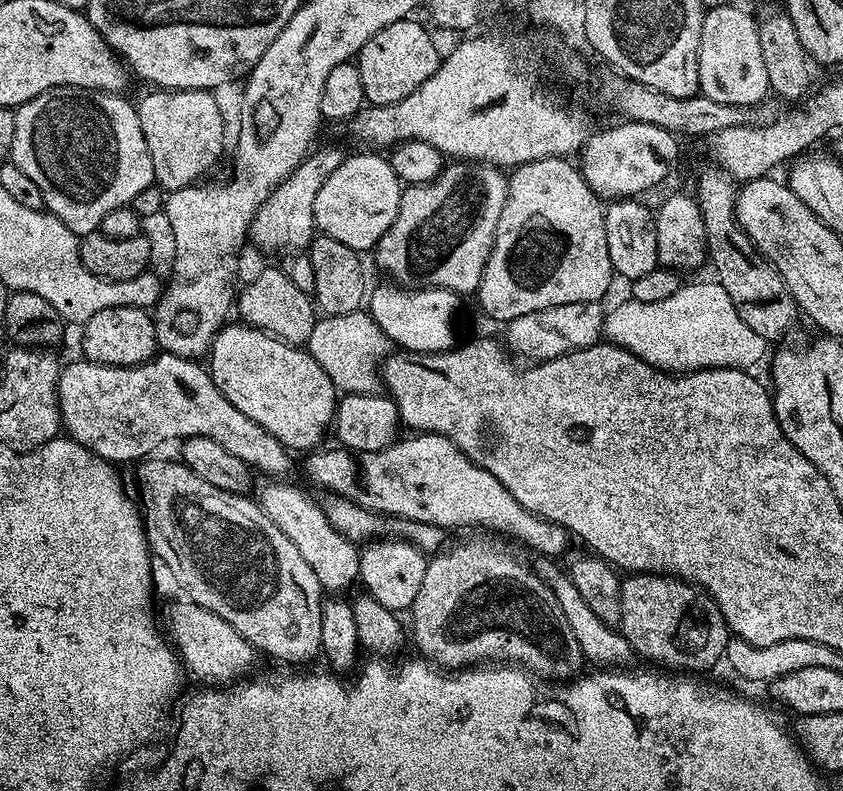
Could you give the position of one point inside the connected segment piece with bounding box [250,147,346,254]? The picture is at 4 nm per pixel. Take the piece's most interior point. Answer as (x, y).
(285, 223)

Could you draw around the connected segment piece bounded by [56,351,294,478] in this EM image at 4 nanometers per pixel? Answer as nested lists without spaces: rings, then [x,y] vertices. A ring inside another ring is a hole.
[[[166,351],[154,355],[145,364],[134,366],[106,366],[77,358],[73,364],[65,363],[61,367],[56,383],[56,397],[60,403],[63,431],[84,448],[90,449],[95,456],[101,456],[113,465],[121,466],[131,460],[143,461],[167,440],[176,439],[176,442],[180,442],[190,436],[205,436],[218,442],[218,446],[222,446],[228,453],[234,454],[234,458],[242,458],[242,462],[246,462],[257,473],[265,472],[268,475],[265,477],[291,477],[288,475],[292,472],[293,453],[282,442],[278,442],[270,430],[262,430],[258,422],[246,418],[246,414],[242,414],[234,402],[227,400],[212,380],[212,373],[196,360],[186,360]]]

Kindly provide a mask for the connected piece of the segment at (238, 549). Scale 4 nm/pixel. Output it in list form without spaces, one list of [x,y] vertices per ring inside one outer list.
[[[145,459],[137,467],[141,468],[136,472],[136,480],[140,483],[141,497],[139,496],[139,499],[142,501],[144,532],[148,535],[148,546],[154,553],[155,559],[159,563],[161,560],[172,571],[177,586],[184,591],[181,593],[198,606],[218,614],[218,618],[226,618],[226,622],[230,622],[230,626],[234,626],[234,630],[238,630],[238,634],[242,634],[242,638],[246,638],[246,642],[250,642],[257,653],[264,655],[265,652],[266,655],[273,656],[276,660],[286,660],[290,663],[287,665],[290,666],[304,666],[307,665],[304,664],[307,660],[312,660],[315,656],[319,657],[322,652],[322,610],[326,596],[318,582],[318,574],[314,574],[314,570],[310,570],[306,558],[302,558],[302,554],[298,554],[298,546],[294,546],[294,542],[290,542],[290,538],[286,538],[286,534],[282,534],[282,530],[278,530],[278,526],[274,526],[272,519],[260,509],[259,503],[249,495],[239,496],[230,494],[226,490],[218,490],[218,486],[210,486],[210,482],[198,478],[198,474],[194,474],[182,462],[177,462],[175,459],[173,459],[174,461],[156,459]]]

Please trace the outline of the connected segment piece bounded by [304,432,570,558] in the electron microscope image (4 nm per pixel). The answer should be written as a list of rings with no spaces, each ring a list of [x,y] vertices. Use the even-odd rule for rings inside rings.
[[[433,432],[412,434],[409,436],[412,436],[409,440],[404,440],[405,438],[397,439],[396,443],[391,444],[386,450],[378,450],[377,452],[362,452],[357,454],[355,452],[349,452],[340,446],[335,446],[336,448],[330,449],[329,452],[324,452],[325,450],[309,451],[307,453],[308,461],[304,464],[304,472],[314,483],[321,484],[322,487],[328,488],[324,490],[331,490],[338,496],[345,496],[348,500],[353,500],[358,506],[362,506],[371,512],[378,512],[381,516],[395,516],[401,520],[417,520],[418,522],[433,524],[445,530],[451,530],[451,528],[476,528],[472,530],[487,530],[492,534],[505,532],[506,535],[513,536],[516,540],[521,540],[526,547],[533,548],[533,553],[549,558],[560,558],[560,555],[567,550],[570,533],[568,533],[565,528],[558,526],[554,522],[550,522],[546,518],[536,516],[530,510],[526,510],[526,506],[522,506],[518,502],[518,498],[514,498],[514,494],[510,494],[510,490],[506,490],[506,486],[502,486],[502,482],[498,482],[498,478],[494,478],[494,474],[490,474],[486,470],[482,470],[482,466],[470,462],[470,458],[466,458],[466,454],[462,454],[462,450],[458,450],[458,446],[454,446],[454,442],[450,442],[450,438],[439,436]]]

